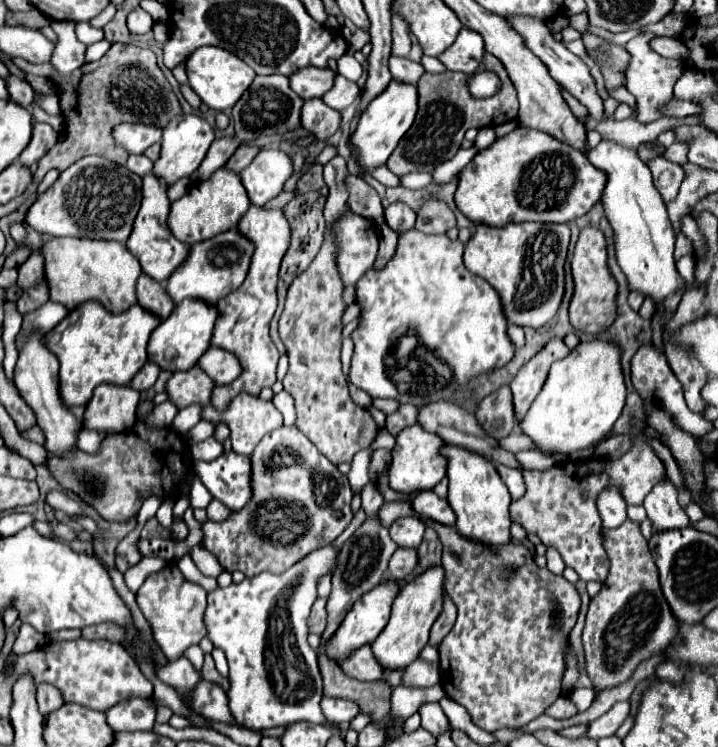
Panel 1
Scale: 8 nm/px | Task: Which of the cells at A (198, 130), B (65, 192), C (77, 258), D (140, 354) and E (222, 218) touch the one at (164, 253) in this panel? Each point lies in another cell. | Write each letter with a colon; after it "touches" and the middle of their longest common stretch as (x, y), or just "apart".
A: touches (160, 179)
B: touches (137, 211)
C: touches (135, 256)
D: apart
E: touches (171, 231)

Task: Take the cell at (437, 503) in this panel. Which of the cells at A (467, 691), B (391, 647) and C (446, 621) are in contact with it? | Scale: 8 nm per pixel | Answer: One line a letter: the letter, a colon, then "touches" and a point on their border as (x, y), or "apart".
A: touches (438, 523)
B: apart
C: apart

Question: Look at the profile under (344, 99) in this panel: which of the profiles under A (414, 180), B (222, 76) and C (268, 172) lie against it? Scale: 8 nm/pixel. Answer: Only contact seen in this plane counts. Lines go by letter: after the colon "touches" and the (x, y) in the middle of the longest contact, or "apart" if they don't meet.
A: apart
B: apart
C: apart

